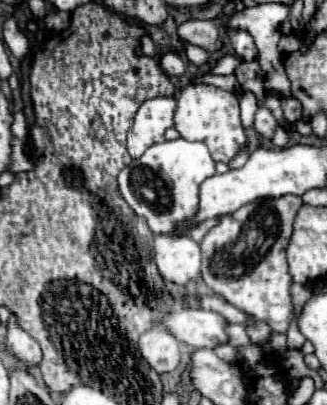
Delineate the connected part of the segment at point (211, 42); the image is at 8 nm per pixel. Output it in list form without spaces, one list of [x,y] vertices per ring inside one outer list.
[[[189,20],[177,28],[177,34],[183,42],[201,46],[207,52],[221,52],[223,40],[221,30],[215,22],[209,20]]]

